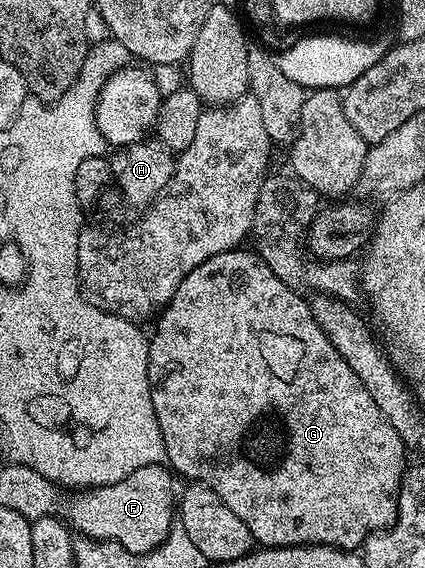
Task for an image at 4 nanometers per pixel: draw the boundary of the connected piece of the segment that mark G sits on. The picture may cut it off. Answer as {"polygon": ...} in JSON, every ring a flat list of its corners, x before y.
{"polygon":[[247,248,226,250,217,256,209,256,205,264,193,268,185,280,173,292,169,304,158,315,159,327,150,335,149,384,153,396,153,412,161,428,161,449,167,453,166,461,176,475,184,474,191,482,202,482,213,488,217,496,240,520,245,520,252,539,260,547,277,546,333,546,336,550,358,551,371,534,389,530,399,515,399,489,403,483,405,465,403,457,409,454,401,436,397,436,393,424,381,416,369,388,357,380,357,372,345,364,345,360,333,348,333,344,321,332,317,320,313,320,308,299,302,293,285,285,276,274,264,266,259,255]]}

